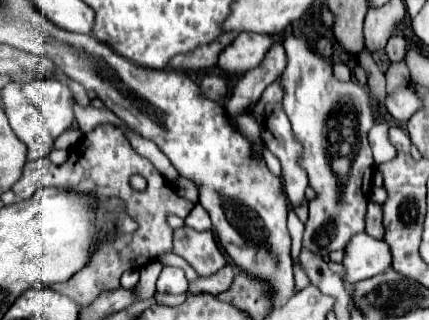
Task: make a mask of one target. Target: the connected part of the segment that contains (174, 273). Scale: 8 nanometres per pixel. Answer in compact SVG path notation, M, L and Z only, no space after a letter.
M163 266L159 280L157 280L157 290L159 292L171 292L171 294L181 294L187 292L187 278L181 268L173 266Z

